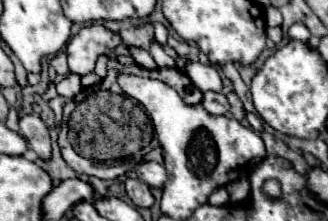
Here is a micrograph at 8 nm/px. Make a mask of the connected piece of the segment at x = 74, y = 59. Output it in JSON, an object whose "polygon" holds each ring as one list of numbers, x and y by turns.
{"polygon":[[98,24,84,26,66,46,70,72,80,76,90,74,94,70,96,58,102,54,108,54,118,44,122,44,122,40,116,32,110,32]]}

